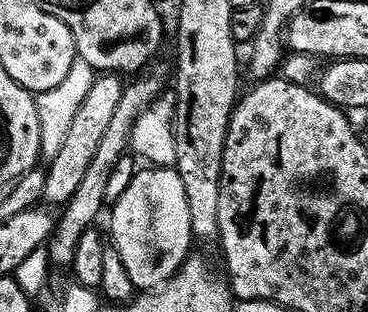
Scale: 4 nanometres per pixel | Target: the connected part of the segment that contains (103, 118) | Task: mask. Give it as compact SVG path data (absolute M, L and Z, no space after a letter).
M105 72L94 77L91 92L87 92L83 104L79 104L79 112L75 112L71 128L67 131L67 137L63 139L63 145L48 163L43 197L46 203L49 201L64 204L71 196L71 192L75 192L75 188L79 188L79 183L83 180L83 176L95 156L99 139L103 137L103 131L115 113L115 104L119 104L122 85L122 79L113 72Z

